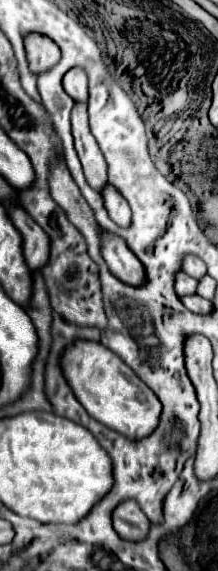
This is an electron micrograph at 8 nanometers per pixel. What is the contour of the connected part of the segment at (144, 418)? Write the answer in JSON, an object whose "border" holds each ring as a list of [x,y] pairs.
{"border":[[[76,340],[62,356],[62,370],[86,412],[100,424],[128,436],[128,440],[142,440],[142,436],[150,436],[160,424],[162,404],[156,394],[132,372],[132,368],[102,344]]]}

